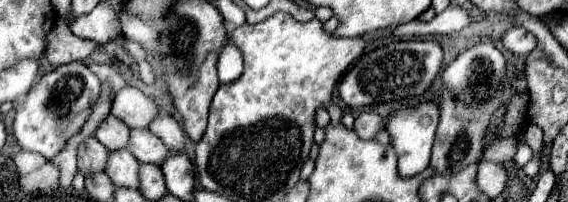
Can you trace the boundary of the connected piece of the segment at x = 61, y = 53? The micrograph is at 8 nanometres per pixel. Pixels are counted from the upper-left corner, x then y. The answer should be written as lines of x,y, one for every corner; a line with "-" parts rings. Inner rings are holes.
57,19
55,27
49,31
45,57
49,59
51,65
65,65
71,61
85,59
95,47
97,43
89,43
87,39
73,35
69,27
61,19

